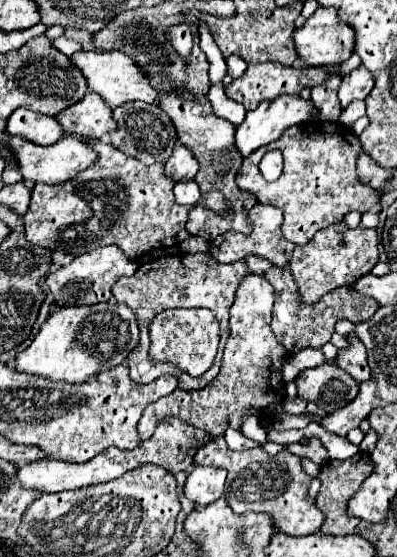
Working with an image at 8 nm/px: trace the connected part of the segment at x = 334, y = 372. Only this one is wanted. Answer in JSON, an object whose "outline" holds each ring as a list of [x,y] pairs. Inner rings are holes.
{"outline":[[[329,362],[303,370],[295,378],[299,398],[307,402],[315,402],[327,414],[343,408],[351,400],[355,400],[359,392],[359,384],[339,366]]]}

